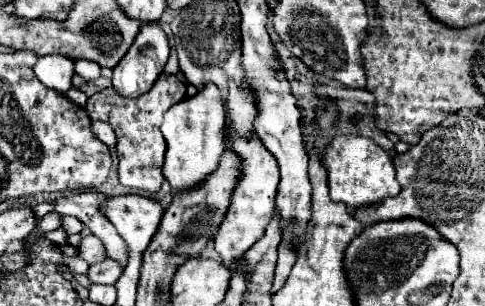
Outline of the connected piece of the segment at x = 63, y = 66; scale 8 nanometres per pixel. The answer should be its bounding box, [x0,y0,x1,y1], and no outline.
[34,55,74,93]

